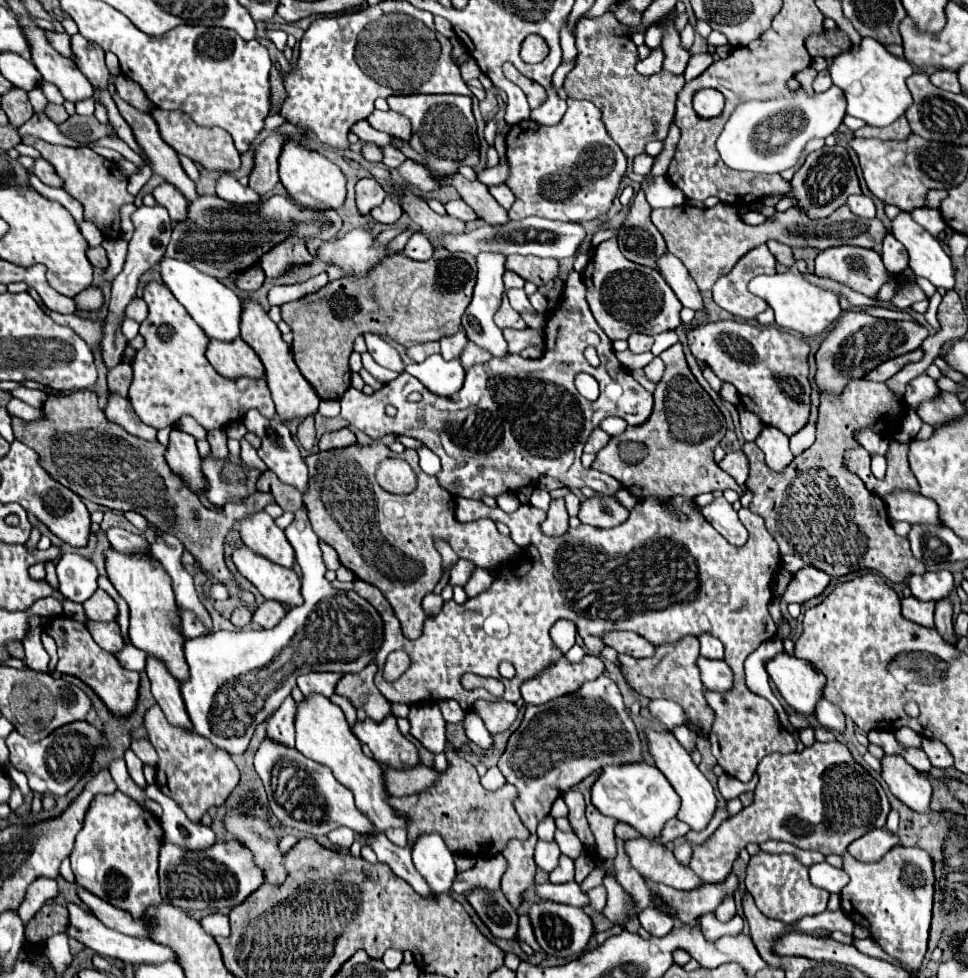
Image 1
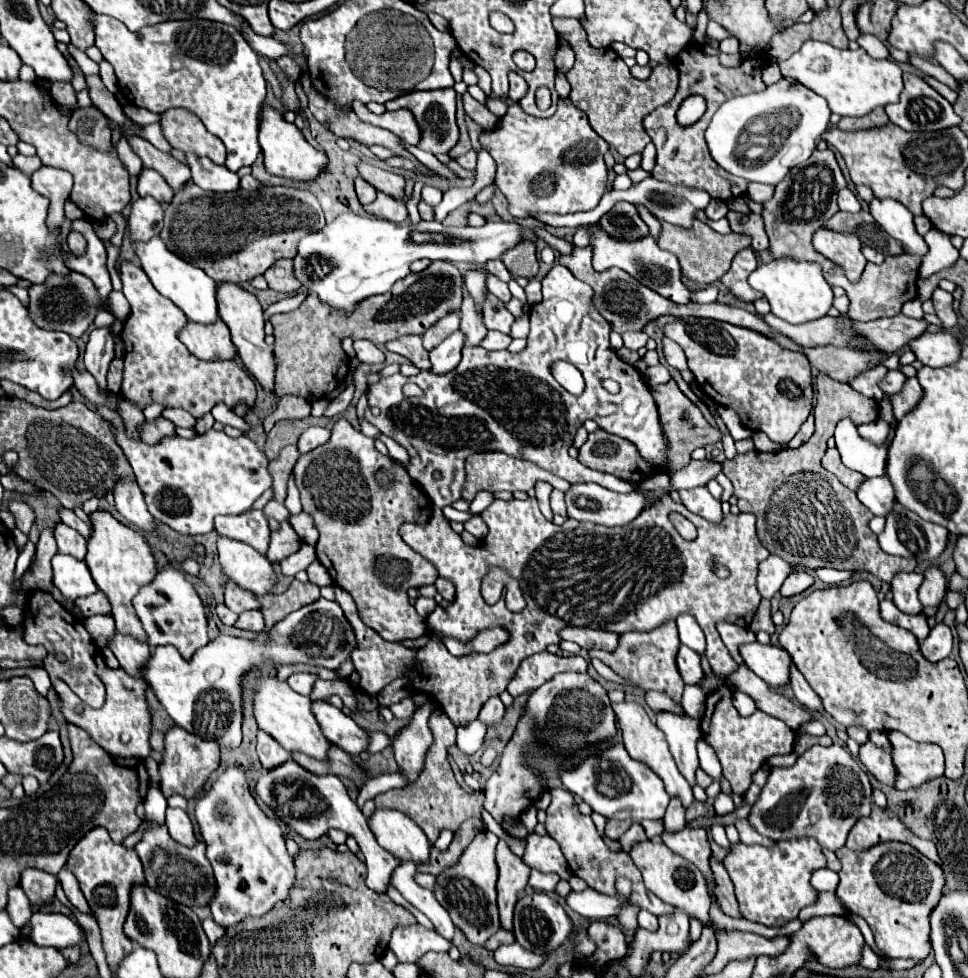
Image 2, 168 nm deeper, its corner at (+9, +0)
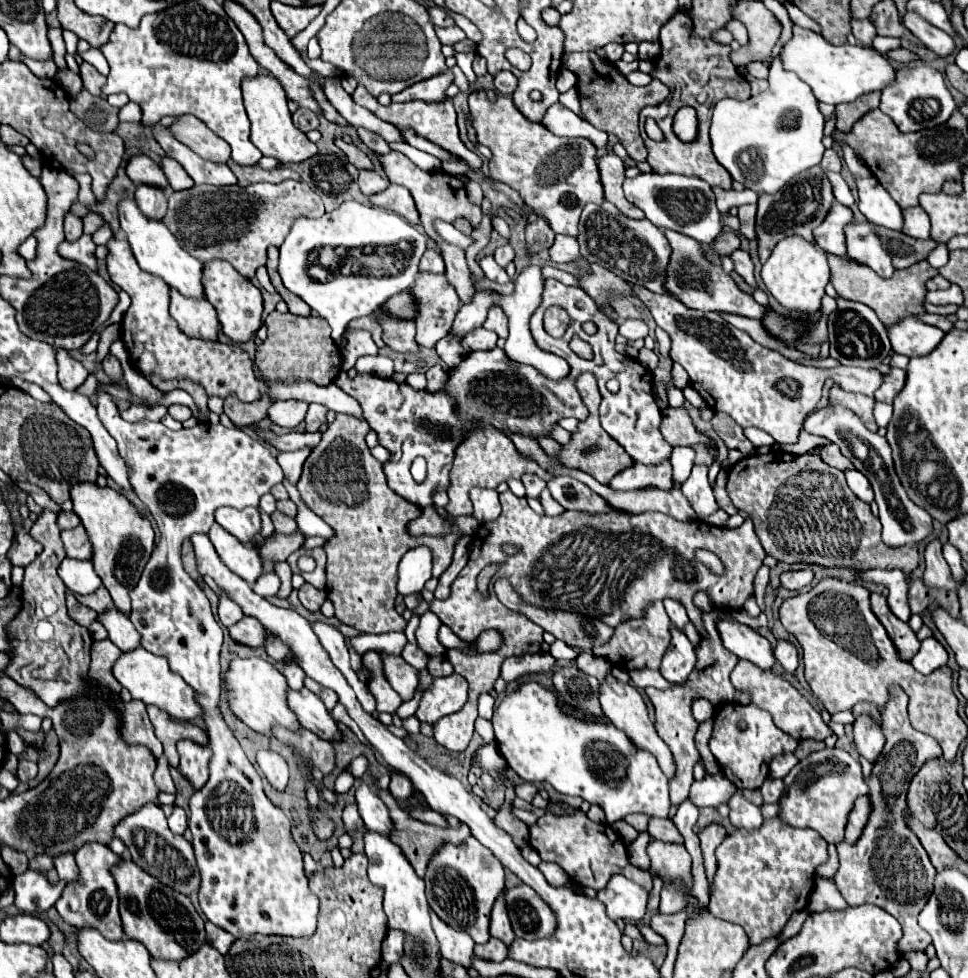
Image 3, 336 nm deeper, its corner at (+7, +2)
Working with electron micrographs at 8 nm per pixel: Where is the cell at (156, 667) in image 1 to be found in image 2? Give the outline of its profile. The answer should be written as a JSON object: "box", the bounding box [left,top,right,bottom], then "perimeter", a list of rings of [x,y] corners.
{"box":[109,632,151,678],"perimeter":[[[119,632],[109,640],[109,648],[117,656],[121,668],[135,678],[139,678],[141,666],[147,662],[147,656],[151,656],[151,650],[145,642],[135,640],[131,636],[123,636]]]}

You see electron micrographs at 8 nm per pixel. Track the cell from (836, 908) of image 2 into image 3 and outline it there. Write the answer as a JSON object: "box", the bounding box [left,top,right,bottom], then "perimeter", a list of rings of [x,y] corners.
{"box":[809,878,849,912],"perimeter":[[[825,878],[815,880],[815,888],[809,896],[809,912],[825,912],[825,910],[845,910],[849,904],[837,890],[835,882],[829,882]]]}

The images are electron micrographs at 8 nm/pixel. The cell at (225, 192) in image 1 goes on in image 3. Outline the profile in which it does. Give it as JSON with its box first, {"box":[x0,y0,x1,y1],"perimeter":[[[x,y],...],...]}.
{"box":[153,126,237,186],"perimeter":[[[155,126],[153,136],[163,146],[167,156],[175,158],[187,170],[187,174],[195,180],[195,184],[213,184],[213,186],[237,184],[237,178],[235,178],[235,174],[231,172],[231,168],[227,164],[213,164],[209,160],[203,160],[189,146],[181,144],[179,140],[175,140],[167,132],[167,128]]]}

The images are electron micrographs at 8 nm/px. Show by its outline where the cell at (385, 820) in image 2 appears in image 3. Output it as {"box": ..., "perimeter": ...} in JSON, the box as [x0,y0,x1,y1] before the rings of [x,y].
{"box":[357,784,395,836],"perimeter":[[[361,784],[357,788],[357,806],[359,806],[359,814],[367,826],[367,830],[379,832],[383,836],[391,836],[395,832],[395,824],[389,816],[389,808],[383,804],[383,800],[375,794],[375,790],[371,790],[367,784]]]}

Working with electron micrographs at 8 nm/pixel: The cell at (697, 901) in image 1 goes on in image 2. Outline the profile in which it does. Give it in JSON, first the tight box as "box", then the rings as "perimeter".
{"box":[545,788,675,916],"perimeter":[[[555,788],[551,790],[551,804],[547,808],[547,820],[545,820],[545,830],[547,834],[559,842],[563,854],[565,854],[565,860],[571,868],[571,872],[575,876],[579,876],[581,880],[587,882],[589,888],[597,890],[597,892],[603,892],[603,894],[613,894],[615,892],[615,876],[617,874],[623,874],[627,876],[631,882],[633,882],[633,894],[631,894],[631,902],[641,906],[643,910],[649,910],[651,914],[655,916],[661,916],[661,914],[669,914],[673,912],[675,908],[671,904],[665,904],[663,900],[659,900],[653,892],[649,892],[643,884],[643,878],[639,876],[639,870],[635,868],[633,860],[629,854],[625,852],[613,852],[609,850],[609,846],[605,844],[605,840],[601,838],[601,834],[597,832],[593,820],[589,816],[583,816],[577,808],[577,802],[573,800],[573,794],[563,790],[563,788]]]}

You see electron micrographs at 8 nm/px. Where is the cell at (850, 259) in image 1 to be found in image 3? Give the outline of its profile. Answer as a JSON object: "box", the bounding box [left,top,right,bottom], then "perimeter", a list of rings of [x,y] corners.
{"box":[813,202,853,256],"perimeter":[[[835,202],[833,208],[829,210],[827,218],[823,220],[823,224],[813,230],[817,246],[829,254],[845,256],[845,252],[847,252],[845,226],[849,226],[851,222],[853,222],[853,212]]]}

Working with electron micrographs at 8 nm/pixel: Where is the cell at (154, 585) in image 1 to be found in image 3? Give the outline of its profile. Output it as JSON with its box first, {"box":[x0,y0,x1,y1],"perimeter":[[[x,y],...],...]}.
{"box":[71,484,153,612],"perimeter":[[[77,484],[71,488],[73,510],[81,518],[93,546],[93,568],[101,576],[103,586],[109,590],[113,604],[119,612],[131,612],[129,592],[139,582],[143,568],[147,566],[153,552],[153,528],[147,518],[141,518],[135,506],[129,504],[113,488],[99,488],[97,484]]]}

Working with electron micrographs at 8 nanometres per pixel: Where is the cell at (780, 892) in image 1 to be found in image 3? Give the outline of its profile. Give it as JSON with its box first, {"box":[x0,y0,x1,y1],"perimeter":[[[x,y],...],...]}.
{"box":[711,818,825,944],"perimeter":[[[779,818],[765,820],[755,832],[735,830],[717,848],[717,874],[711,894],[713,916],[739,924],[751,944],[777,936],[793,912],[807,908],[809,890],[815,886],[815,870],[825,864],[825,838],[811,828],[793,828]]]}

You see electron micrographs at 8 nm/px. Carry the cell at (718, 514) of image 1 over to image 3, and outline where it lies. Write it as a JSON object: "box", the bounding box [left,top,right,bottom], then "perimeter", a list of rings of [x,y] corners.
{"box":[681,466,719,518],"perimeter":[[[693,466],[693,472],[683,482],[681,490],[683,490],[683,496],[689,500],[691,508],[695,510],[697,518],[707,518],[719,510],[713,496],[713,488],[709,486],[709,480],[707,480],[707,466]]]}

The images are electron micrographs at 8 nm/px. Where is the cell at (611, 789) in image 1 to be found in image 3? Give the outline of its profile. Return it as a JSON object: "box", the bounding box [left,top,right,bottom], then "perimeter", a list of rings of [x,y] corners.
{"box":[493,682,669,824],"perimeter":[[[525,682],[503,698],[493,714],[497,748],[507,764],[527,782],[547,780],[557,792],[581,796],[605,810],[607,824],[627,814],[643,812],[653,818],[669,814],[669,786],[653,754],[633,746],[613,724],[583,722],[561,712],[553,690]]]}

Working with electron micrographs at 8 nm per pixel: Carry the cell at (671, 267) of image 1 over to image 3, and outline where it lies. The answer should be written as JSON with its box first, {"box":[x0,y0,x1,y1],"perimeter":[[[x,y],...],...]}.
{"box":[577,202,671,294],"perimeter":[[[611,202],[603,204],[587,204],[579,218],[579,236],[577,242],[581,246],[581,256],[589,264],[599,264],[623,280],[645,286],[655,294],[669,294],[665,288],[667,266],[671,258],[671,246],[663,232],[653,226],[649,220],[631,220],[623,216]]]}

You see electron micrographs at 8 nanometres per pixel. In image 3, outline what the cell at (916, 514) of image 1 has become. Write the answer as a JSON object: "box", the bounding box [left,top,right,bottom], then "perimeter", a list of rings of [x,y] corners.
{"box":[845,470,875,504],"perimeter":[[[847,470],[845,472],[845,478],[847,478],[847,484],[849,488],[855,492],[855,496],[867,504],[873,504],[875,500],[875,494],[873,494],[873,488],[869,484],[869,480],[859,472],[859,470]]]}

